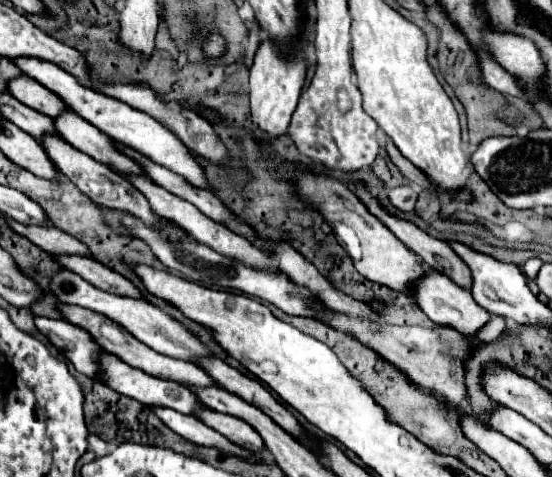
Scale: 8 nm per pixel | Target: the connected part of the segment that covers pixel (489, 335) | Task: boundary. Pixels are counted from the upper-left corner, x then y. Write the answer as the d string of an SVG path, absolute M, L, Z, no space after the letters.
M491 316L491 322L487 322L487 326L481 330L477 342L487 344L487 342L497 340L497 336L503 332L503 328L505 328L505 318L501 318L501 316Z

